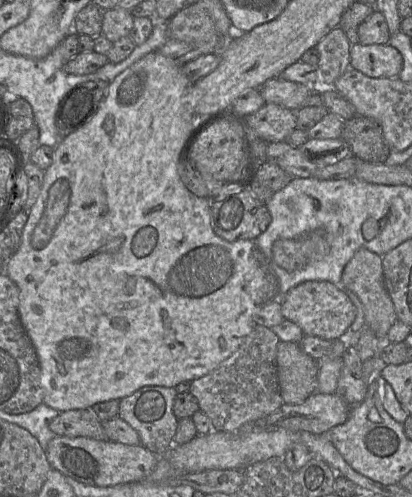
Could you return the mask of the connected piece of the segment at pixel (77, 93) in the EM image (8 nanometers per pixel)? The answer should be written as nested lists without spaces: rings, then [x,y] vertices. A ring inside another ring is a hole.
[[[97,80],[77,85],[60,101],[55,125],[59,138],[65,138],[91,120],[107,95],[109,83]]]

